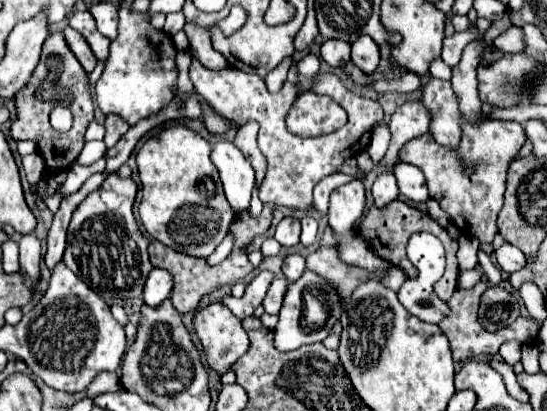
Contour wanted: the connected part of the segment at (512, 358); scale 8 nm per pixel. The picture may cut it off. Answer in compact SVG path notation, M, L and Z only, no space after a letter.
M508 341L499 348L499 355L508 364L514 366L521 359L521 344L517 341Z

